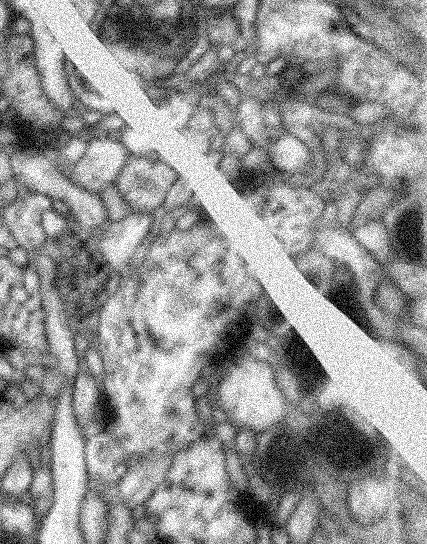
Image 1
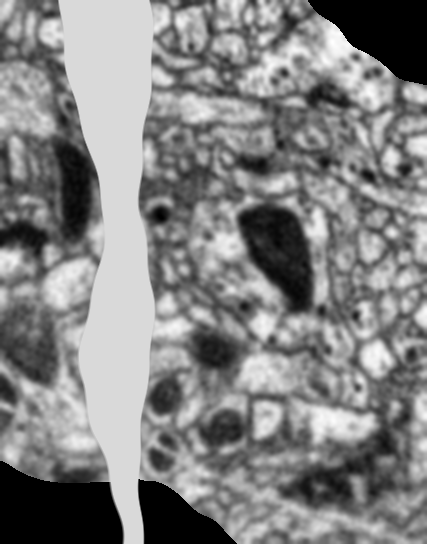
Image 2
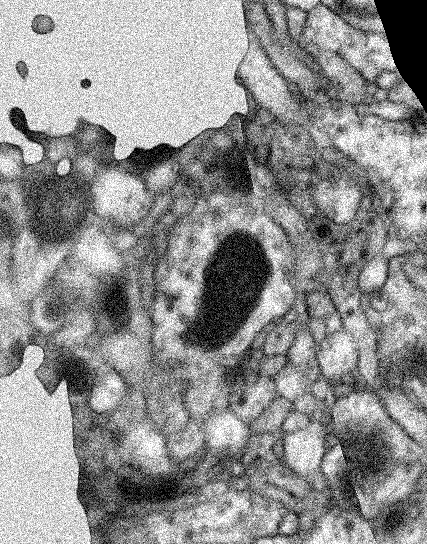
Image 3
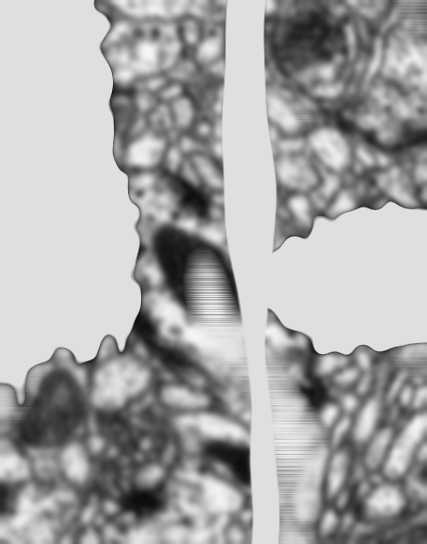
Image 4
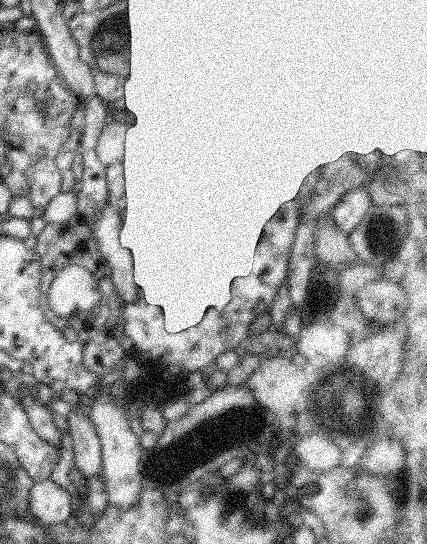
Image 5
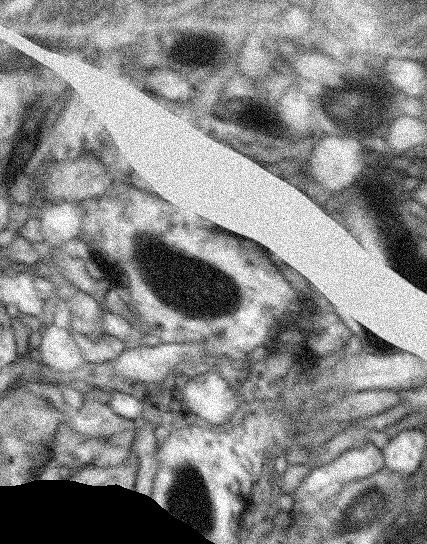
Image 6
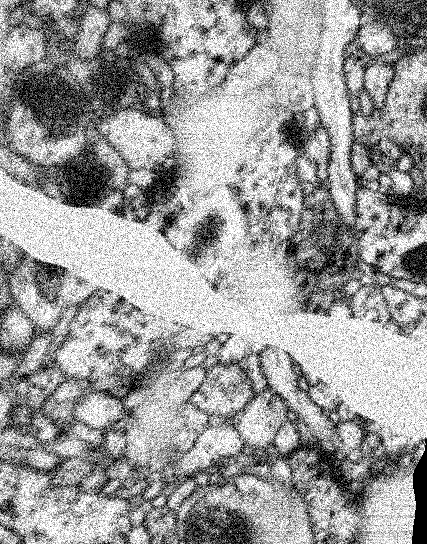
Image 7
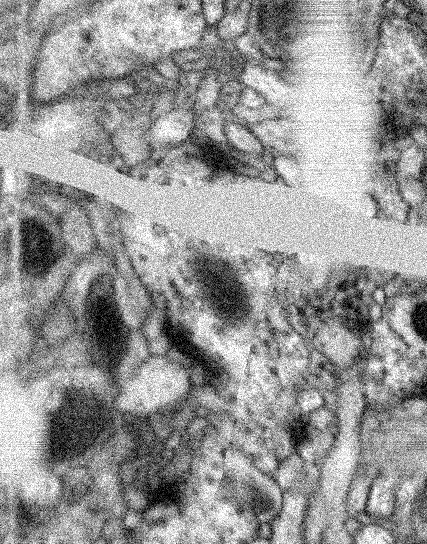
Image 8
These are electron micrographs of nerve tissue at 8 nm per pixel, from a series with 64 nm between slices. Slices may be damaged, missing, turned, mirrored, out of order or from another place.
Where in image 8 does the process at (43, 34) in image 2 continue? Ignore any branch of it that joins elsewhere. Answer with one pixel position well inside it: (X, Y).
(372, 541)

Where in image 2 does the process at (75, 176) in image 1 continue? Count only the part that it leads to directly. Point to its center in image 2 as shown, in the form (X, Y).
(426, 238)

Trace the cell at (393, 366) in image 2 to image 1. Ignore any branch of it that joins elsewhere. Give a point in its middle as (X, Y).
(290, 157)

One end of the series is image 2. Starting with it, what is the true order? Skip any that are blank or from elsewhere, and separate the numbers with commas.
2, 3, 5, 6, 4, 8, 7, 1

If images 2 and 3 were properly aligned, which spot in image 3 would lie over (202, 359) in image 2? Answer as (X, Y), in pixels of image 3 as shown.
(108, 306)

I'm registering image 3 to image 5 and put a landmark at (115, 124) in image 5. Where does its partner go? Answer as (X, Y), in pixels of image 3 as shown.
(347, 368)

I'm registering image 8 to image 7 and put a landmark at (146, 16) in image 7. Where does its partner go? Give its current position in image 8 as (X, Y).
(162, 511)

